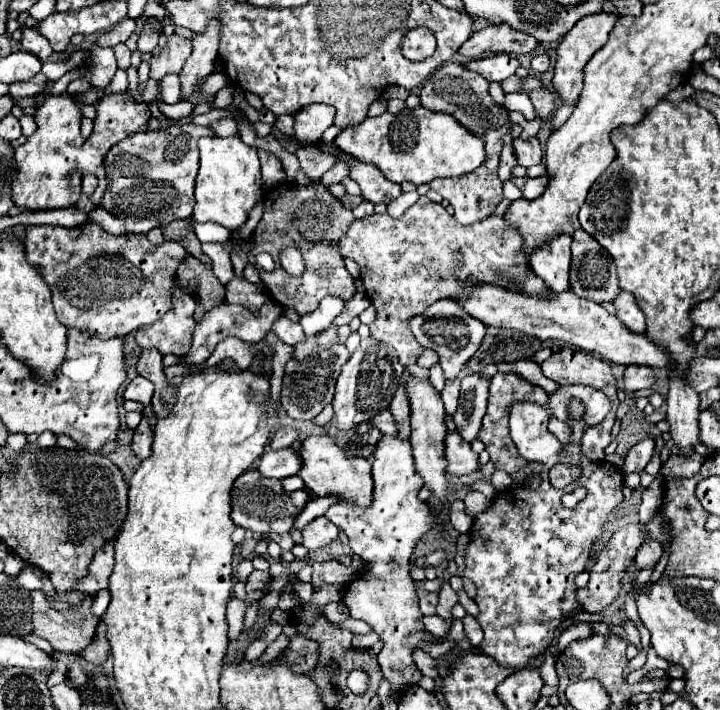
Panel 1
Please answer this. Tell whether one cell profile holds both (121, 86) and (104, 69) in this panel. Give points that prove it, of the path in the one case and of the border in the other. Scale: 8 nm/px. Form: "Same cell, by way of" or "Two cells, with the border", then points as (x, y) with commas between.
Two cells, with the border (104, 89), (107, 88), (107, 86), (109, 86), (109, 84), (111, 83), (113, 76), (116, 74), (116, 71), (118, 70), (118, 67)

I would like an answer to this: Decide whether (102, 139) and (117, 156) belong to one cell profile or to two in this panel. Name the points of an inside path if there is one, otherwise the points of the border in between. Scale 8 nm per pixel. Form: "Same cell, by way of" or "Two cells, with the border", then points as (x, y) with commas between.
Two cells, with the border (99, 206), (107, 185), (104, 169), (104, 159), (107, 152), (111, 149), (111, 146), (144, 129)

